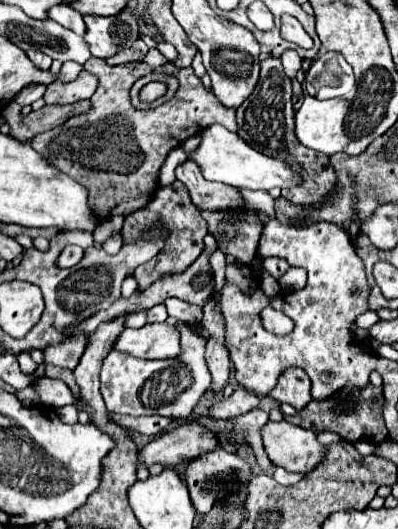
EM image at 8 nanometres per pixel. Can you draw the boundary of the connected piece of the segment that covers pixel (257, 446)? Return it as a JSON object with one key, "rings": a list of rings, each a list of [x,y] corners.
{"rings":[[[253,409],[253,411],[249,411],[237,419],[229,419],[229,421],[231,421],[233,429],[237,429],[239,433],[245,433],[245,441],[251,443],[251,449],[253,449],[258,465],[264,470],[271,469],[273,464],[263,449],[261,435],[259,435],[259,429],[269,421],[267,413],[261,409]]]}

